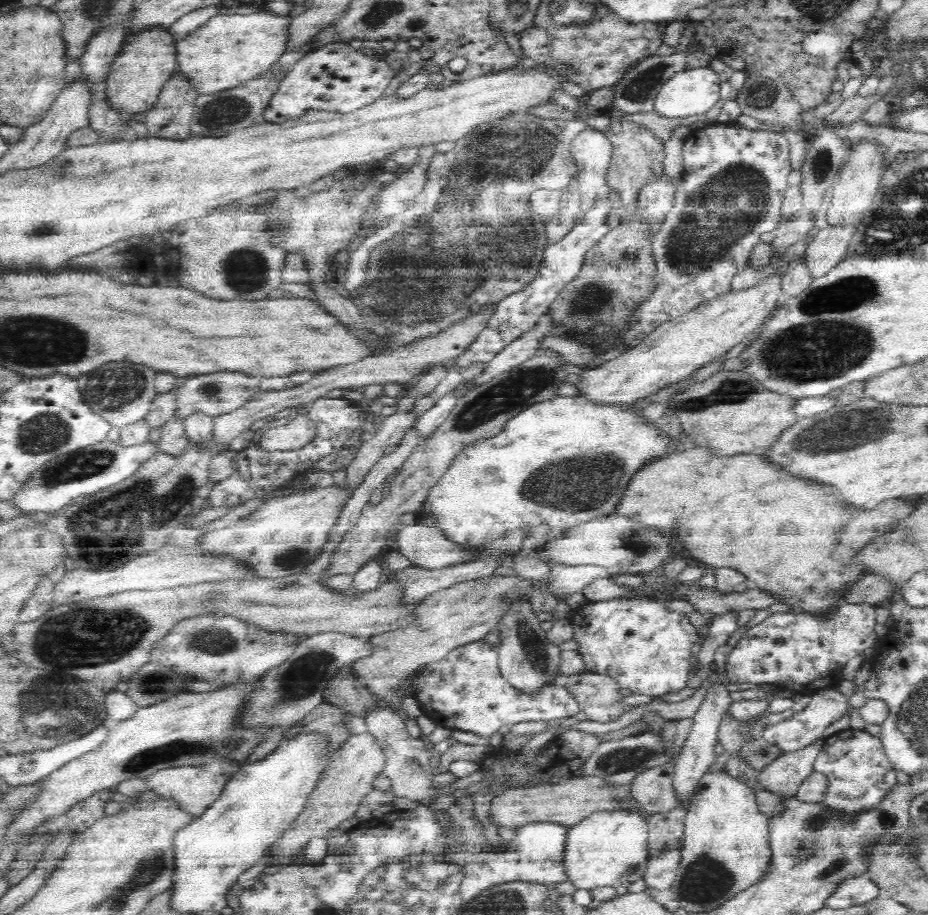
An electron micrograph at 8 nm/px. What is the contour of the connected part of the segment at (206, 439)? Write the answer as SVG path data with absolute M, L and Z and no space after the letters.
M196 414L185 420L183 426L191 446L196 447L198 451L202 453L212 451L212 456L214 456L228 449L228 445L216 445L214 417Z

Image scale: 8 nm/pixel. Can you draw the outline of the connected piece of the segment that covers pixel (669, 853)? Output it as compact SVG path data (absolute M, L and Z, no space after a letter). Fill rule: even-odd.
M680 848L661 851L647 861L645 883L656 890L668 890L676 876L682 853Z

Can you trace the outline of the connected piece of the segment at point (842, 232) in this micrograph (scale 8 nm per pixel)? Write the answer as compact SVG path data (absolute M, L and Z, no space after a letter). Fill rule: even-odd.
M829 224L813 236L807 247L801 247L812 277L825 276L824 274L834 264L838 264L842 258L848 255L849 244L856 227Z

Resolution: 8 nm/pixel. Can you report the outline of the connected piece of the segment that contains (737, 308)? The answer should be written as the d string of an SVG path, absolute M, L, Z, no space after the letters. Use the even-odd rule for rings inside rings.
M782 259L778 260L779 271L764 278L750 288L730 290L716 298L704 300L700 306L662 322L644 336L640 344L629 347L615 359L587 371L577 384L581 396L587 396L606 404L626 404L645 401L659 390L688 380L690 376L740 344L762 326L766 317L784 297L780 272Z

